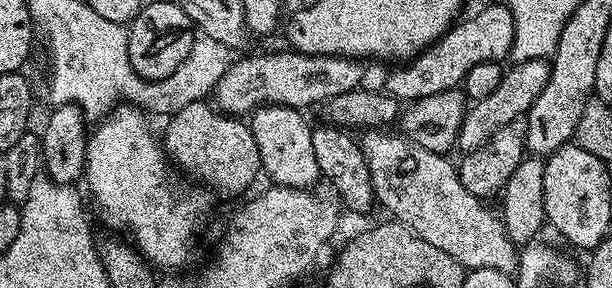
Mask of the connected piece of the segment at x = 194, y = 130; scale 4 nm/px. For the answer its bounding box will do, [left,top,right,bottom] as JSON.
[161,99,262,195]

